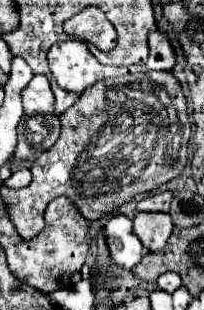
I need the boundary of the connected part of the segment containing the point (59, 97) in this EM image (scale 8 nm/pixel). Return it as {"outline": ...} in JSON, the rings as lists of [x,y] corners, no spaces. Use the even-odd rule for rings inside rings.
{"outline":[[[50,79],[50,87],[52,87],[52,91],[54,91],[54,111],[64,113],[64,111],[78,99],[78,95],[70,95],[68,91],[60,89],[60,87],[54,83],[54,79]]]}

